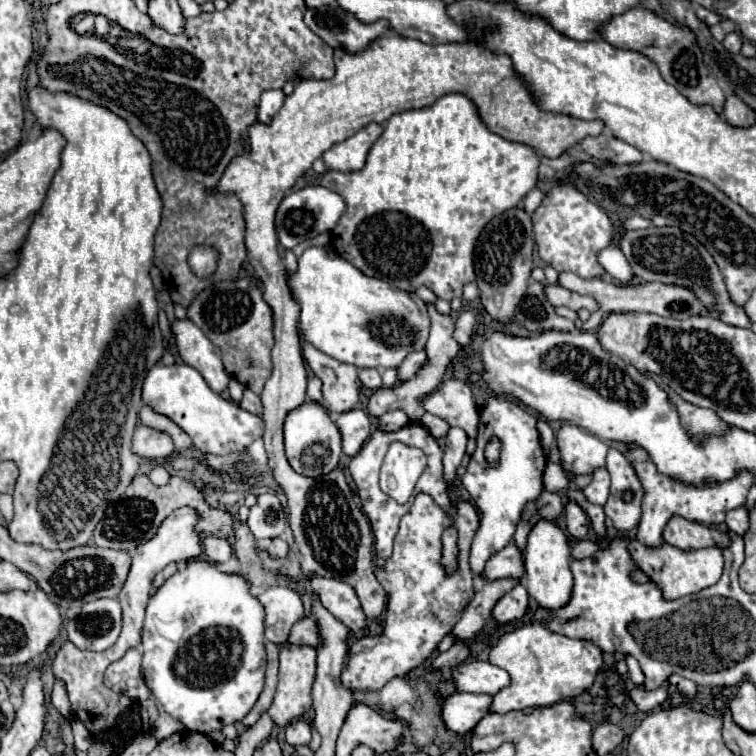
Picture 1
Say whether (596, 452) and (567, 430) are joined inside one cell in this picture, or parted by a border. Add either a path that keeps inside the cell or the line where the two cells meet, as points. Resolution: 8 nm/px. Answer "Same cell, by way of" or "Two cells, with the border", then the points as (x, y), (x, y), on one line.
Same cell, by way of (583, 440)

